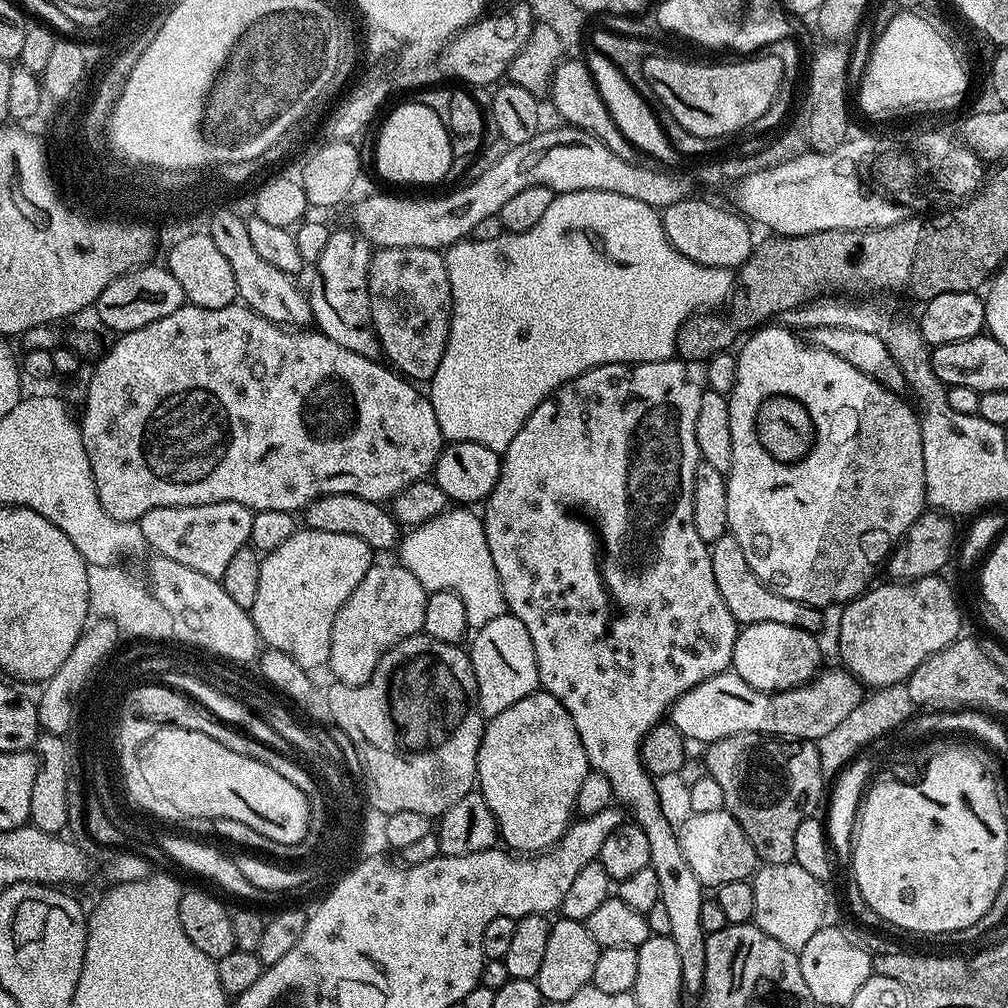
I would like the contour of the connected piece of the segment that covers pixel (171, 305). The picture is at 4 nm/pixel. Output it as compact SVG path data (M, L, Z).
M164 266L152 267L133 268L131 272L114 278L114 282L110 282L110 286L106 286L106 290L102 290L102 294L96 299L94 312L100 315L100 320L106 327L113 328L113 333L123 334L142 326L150 326L150 322L166 318L174 314L174 310L184 307L186 301L182 286L178 286L174 274L170 274Z

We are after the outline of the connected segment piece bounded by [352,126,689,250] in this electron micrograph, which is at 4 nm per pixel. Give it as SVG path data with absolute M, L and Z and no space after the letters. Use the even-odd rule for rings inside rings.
M560 126L564 128L552 128L541 130L537 132L534 138L530 138L525 144L517 144L509 147L506 154L502 154L502 158L498 158L498 162L494 162L494 166L490 166L490 170L486 170L486 174L482 174L482 178L471 182L464 182L461 188L456 188L453 192L448 192L445 196L432 196L429 200L411 200L408 196L368 196L365 200L360 200L352 208L352 220L355 231L359 232L361 236L368 240L370 245L376 248L434 248L437 250L447 250L454 244L459 244L461 240L471 237L476 231L478 222L486 222L486 218L491 216L499 216L502 206L506 206L506 202L510 202L510 198L514 198L514 194L522 194L522 190L533 188L541 184L543 188L551 188L553 193L559 194L561 192L577 192L578 190L602 190L603 192L613 192L614 194L626 194L626 198L638 198L638 202L646 202L646 206L663 210L668 208L674 202L685 199L689 195L688 184L684 180L679 180L675 176L674 171L665 170L660 166L652 166L654 168L647 168L646 165L640 164L636 160L627 160L626 158L618 158L618 154L614 154L614 150L610 150L610 146L606 146L599 140L598 137L592 135L590 132L583 132L581 128L574 128L571 126Z

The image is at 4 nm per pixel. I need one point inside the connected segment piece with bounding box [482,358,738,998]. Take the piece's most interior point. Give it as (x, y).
(591, 525)

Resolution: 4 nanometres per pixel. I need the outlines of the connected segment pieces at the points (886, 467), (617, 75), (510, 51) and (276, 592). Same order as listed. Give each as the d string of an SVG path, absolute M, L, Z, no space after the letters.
M772 326L755 329L739 345L740 352L735 353L737 376L728 396L732 439L732 465L726 474L728 532L738 542L738 546L742 546L742 554L746 554L750 570L754 570L759 580L774 594L790 598L799 604L808 604L811 608L828 610L831 604L843 606L849 600L855 600L857 596L862 596L868 591L870 585L877 579L876 571L879 568L881 571L882 565L908 535L910 526L914 526L914 522L926 511L920 418L917 409L913 405L911 408L903 400L905 398L903 395L886 390L878 381L862 374L862 370L854 370L854 366L850 366L850 362L844 361L843 358L838 358L838 354L830 354L808 342L803 344L791 327L768 327Z
M587 47L584 54L584 61L590 70L591 77L594 78L594 84L598 86L598 92L610 111L610 116L618 126L624 137L632 144L639 153L644 153L664 166L674 166L672 164L680 160L680 155L673 144L669 141L664 132L664 128L658 122L653 110L648 103L638 94L629 84L629 80L604 54L596 48Z
M528 2L512 4L509 8L502 9L497 16L492 15L485 15L475 24L469 24L457 32L440 51L438 65L440 64L446 75L456 79L453 81L463 82L468 86L492 83L495 85L503 81L510 62L516 57L518 50L522 50L526 38L530 38L534 17Z
M296 531L260 562L258 598L254 598L250 615L261 641L268 648L290 654L306 669L323 669L330 658L334 618L338 618L338 610L354 594L354 586L366 578L373 563L374 549L362 538L354 538L354 534Z

